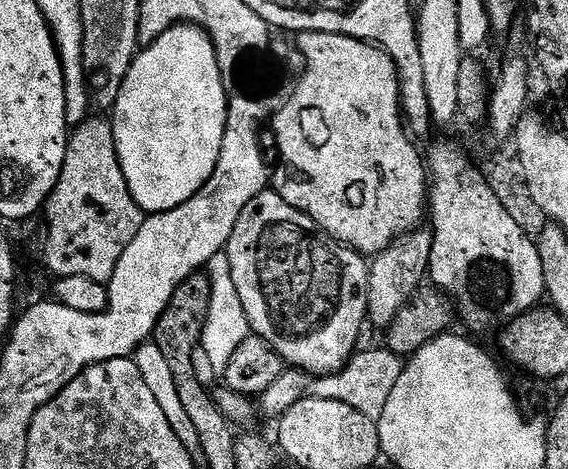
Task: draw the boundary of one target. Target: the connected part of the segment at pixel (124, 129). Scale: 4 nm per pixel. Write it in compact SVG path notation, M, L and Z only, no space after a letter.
M182 23L166 29L154 42L147 44L143 49L137 50L136 60L130 65L130 73L126 73L126 81L122 81L122 89L116 98L116 104L110 109L110 122L114 133L114 145L118 153L118 161L122 165L122 173L126 177L126 185L139 205L141 211L148 215L156 215L160 211L169 211L194 197L206 181L214 173L214 165L218 165L218 153L222 153L222 137L226 133L226 117L228 116L229 92L224 92L225 76L220 73L220 66L216 60L216 50L212 39L201 27L190 23Z

